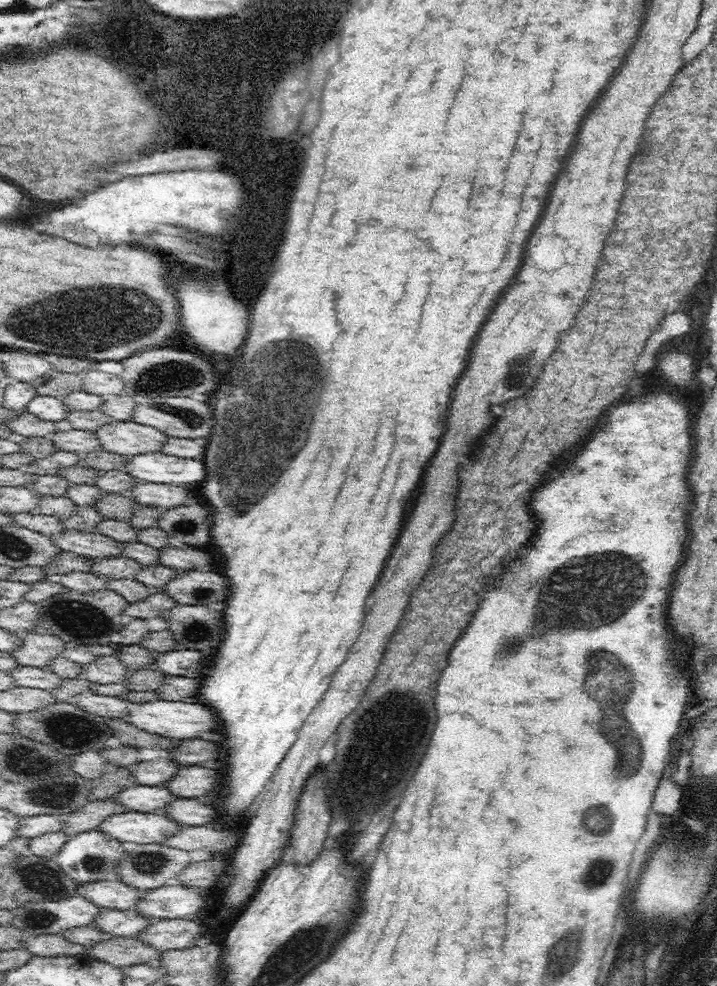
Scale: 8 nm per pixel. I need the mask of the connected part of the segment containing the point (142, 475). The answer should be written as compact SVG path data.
M166 452L138 454L129 458L126 468L138 482L166 483L199 488L206 481L206 463Z

